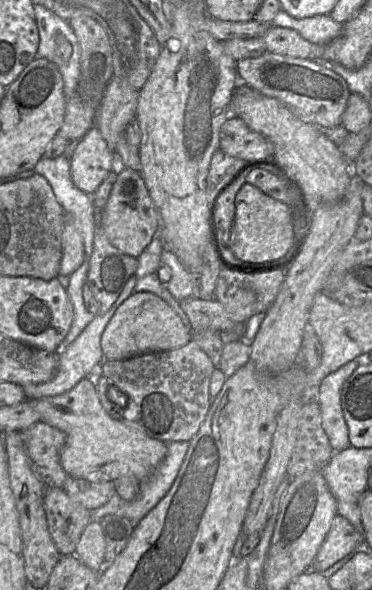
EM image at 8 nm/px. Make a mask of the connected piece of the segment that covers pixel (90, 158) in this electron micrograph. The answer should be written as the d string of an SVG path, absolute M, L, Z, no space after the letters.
M93 126L80 140L70 158L70 174L75 186L93 195L113 170L119 167L117 158Z

